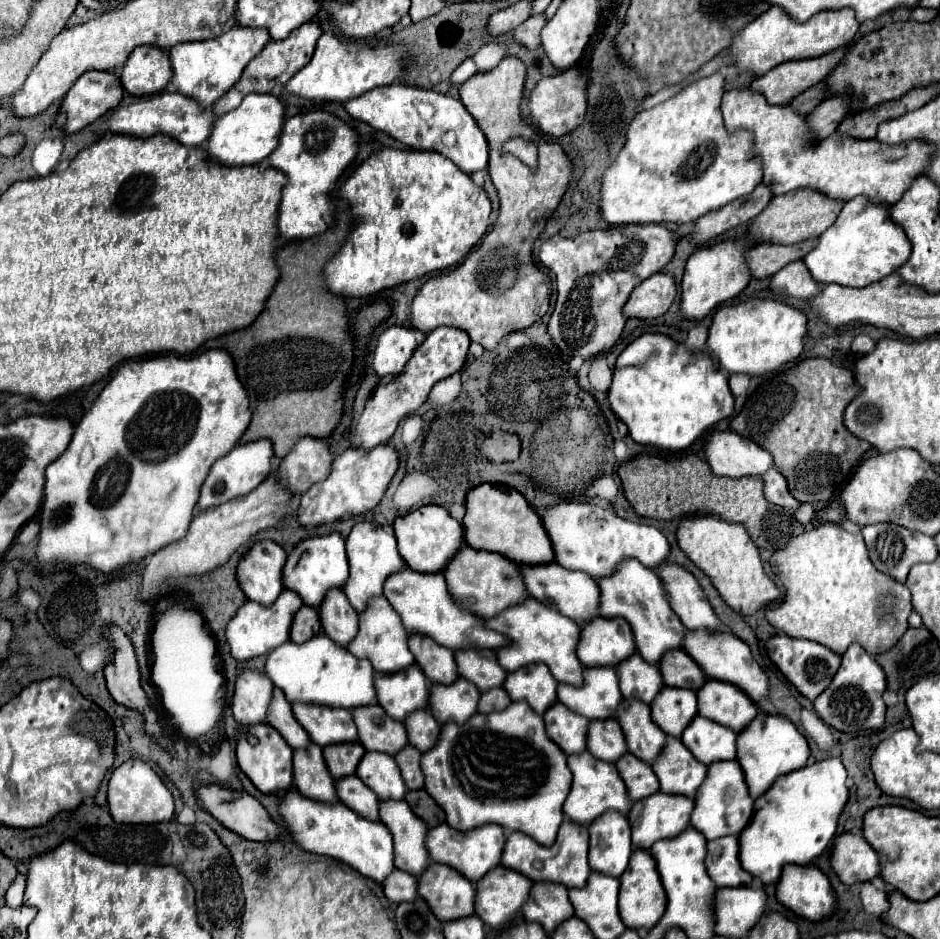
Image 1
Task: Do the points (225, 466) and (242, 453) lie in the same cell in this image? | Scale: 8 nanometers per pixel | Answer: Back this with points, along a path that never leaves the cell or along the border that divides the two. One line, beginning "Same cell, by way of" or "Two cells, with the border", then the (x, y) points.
Same cell, by way of (233, 460)

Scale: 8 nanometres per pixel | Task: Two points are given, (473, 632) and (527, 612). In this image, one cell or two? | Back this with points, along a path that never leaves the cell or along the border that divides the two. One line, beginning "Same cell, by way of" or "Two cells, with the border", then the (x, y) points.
Two cells, with the border (483, 619), (484, 627), (503, 634), (503, 636), (510, 640), (509, 645), (501, 646), (495, 651)

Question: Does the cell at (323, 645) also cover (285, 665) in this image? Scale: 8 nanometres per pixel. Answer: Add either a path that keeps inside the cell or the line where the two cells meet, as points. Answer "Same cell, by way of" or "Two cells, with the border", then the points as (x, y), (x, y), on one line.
Same cell, by way of (305, 665)

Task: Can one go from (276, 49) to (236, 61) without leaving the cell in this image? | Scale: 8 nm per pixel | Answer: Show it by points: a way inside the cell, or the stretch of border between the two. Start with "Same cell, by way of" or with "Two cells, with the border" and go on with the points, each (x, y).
Two cells, with the border (212, 108), (213, 104), (220, 100), (239, 81), (247, 64), (255, 56), (258, 56), (259, 52), (262, 52), (263, 48), (272, 39)

